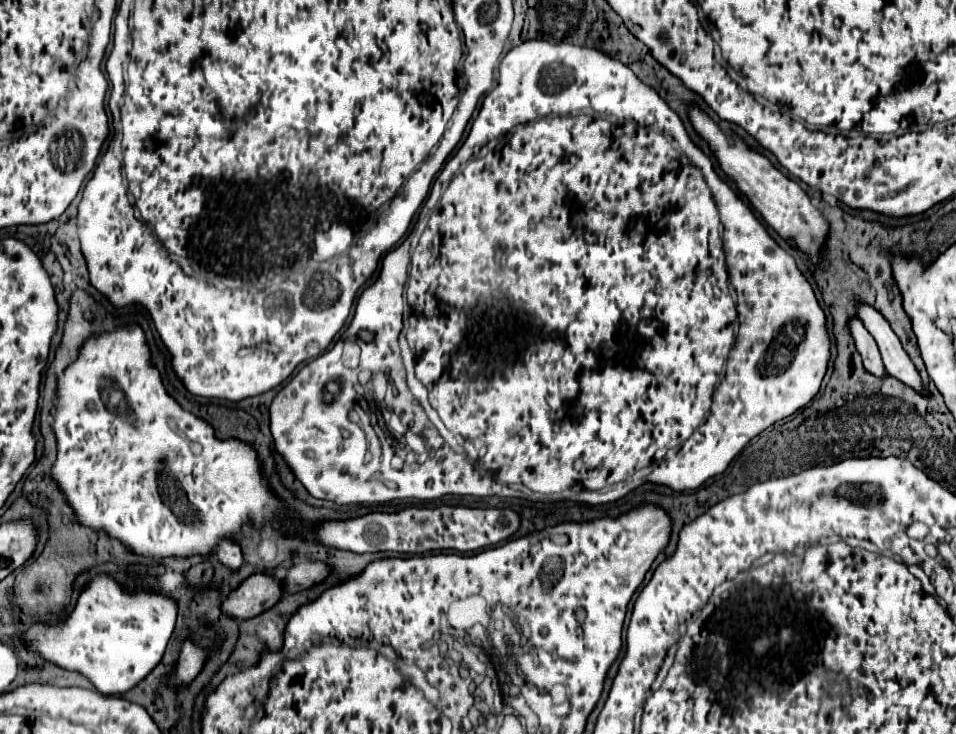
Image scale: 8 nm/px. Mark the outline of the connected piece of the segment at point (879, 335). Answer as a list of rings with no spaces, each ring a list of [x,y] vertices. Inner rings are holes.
[[[856,302],[856,314],[866,326],[866,330],[874,336],[886,372],[924,394],[924,386],[920,382],[918,370],[910,362],[908,354],[904,352],[898,336],[892,332],[886,318],[866,302]]]

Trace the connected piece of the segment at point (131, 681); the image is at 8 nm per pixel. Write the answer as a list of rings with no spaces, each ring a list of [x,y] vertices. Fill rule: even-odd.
[[[110,576],[94,578],[88,588],[80,594],[74,612],[66,618],[64,624],[44,626],[34,624],[26,634],[26,644],[38,652],[40,656],[64,666],[66,670],[80,670],[80,674],[88,676],[92,684],[104,694],[124,694],[138,686],[162,660],[166,644],[174,632],[176,624],[176,602],[158,594],[126,594]]]

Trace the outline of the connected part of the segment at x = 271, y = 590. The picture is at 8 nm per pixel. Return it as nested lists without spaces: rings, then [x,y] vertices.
[[[252,574],[222,602],[222,614],[234,620],[248,620],[270,610],[280,596],[280,580],[272,580],[266,574]]]

